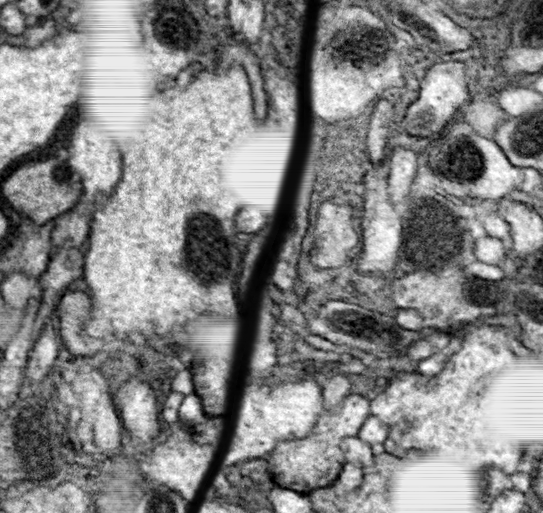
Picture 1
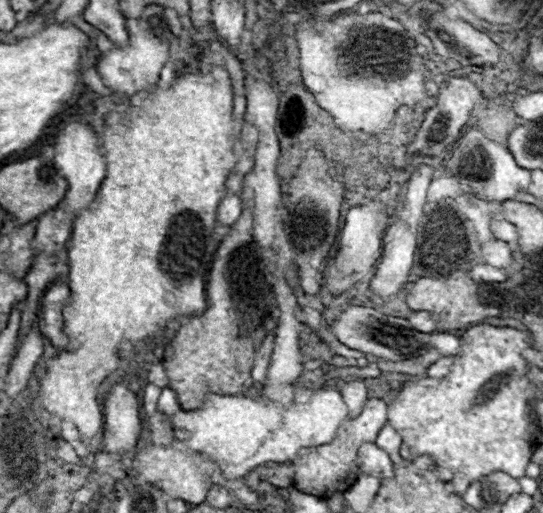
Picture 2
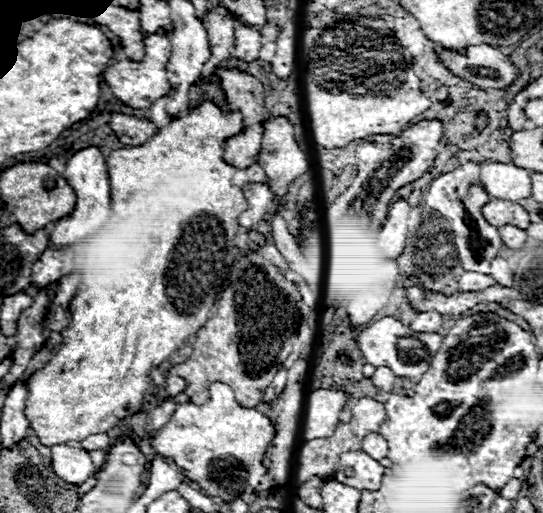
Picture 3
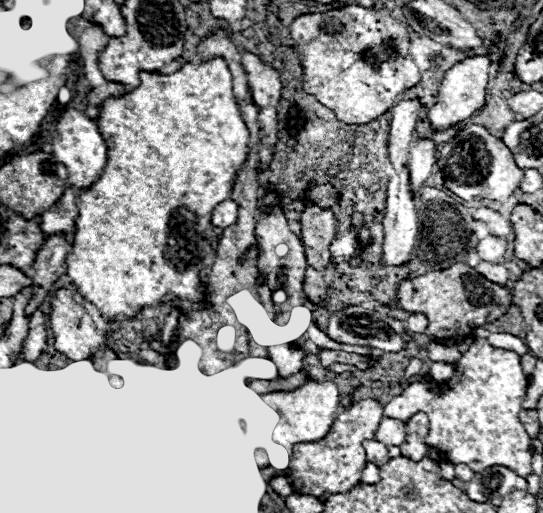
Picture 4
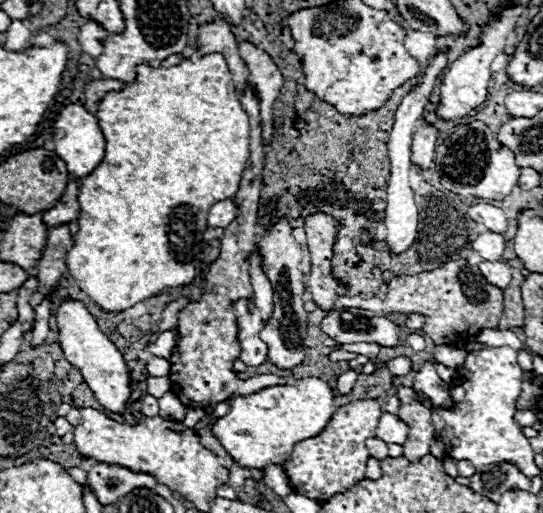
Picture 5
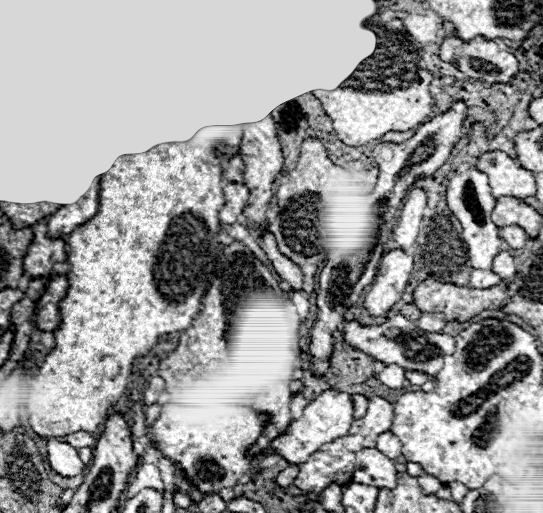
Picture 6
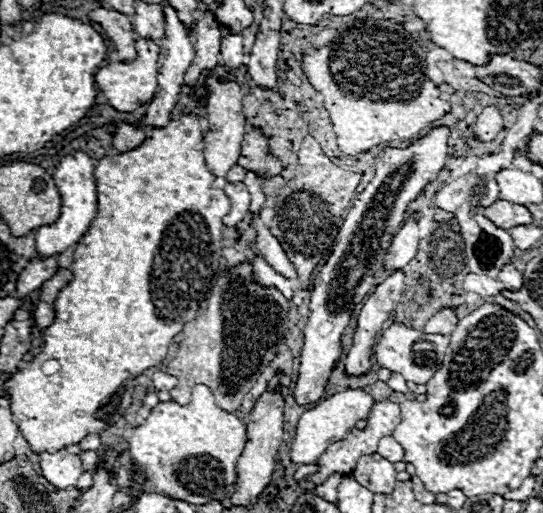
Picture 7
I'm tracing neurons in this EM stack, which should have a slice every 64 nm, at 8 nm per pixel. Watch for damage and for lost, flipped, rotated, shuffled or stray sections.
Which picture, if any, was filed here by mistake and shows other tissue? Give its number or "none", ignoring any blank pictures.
none

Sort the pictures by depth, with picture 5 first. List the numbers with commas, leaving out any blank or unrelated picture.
5, 4, 1, 2, 6, 3, 7

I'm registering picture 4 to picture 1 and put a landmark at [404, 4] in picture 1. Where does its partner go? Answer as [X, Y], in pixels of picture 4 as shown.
[424, 9]

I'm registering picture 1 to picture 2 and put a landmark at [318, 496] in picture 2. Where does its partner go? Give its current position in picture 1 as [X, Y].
[299, 491]

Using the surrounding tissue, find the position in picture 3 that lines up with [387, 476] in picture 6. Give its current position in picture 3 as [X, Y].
[372, 475]

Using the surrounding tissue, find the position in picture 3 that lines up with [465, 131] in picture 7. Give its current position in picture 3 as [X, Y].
[453, 130]

